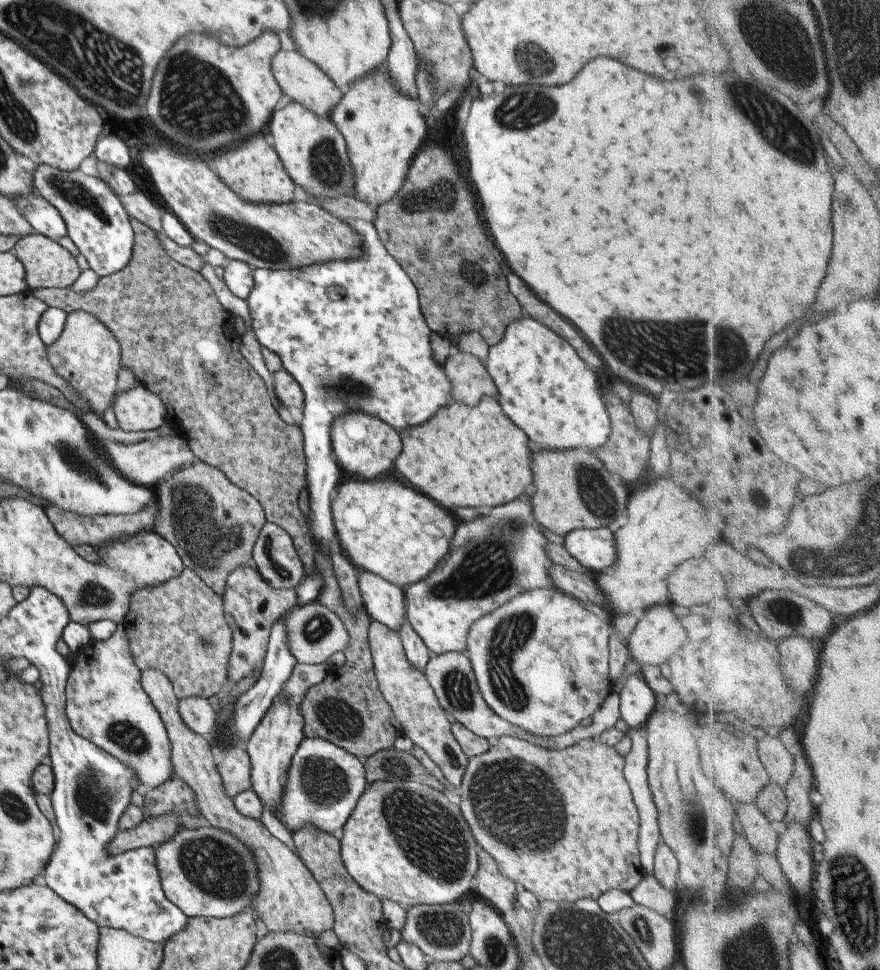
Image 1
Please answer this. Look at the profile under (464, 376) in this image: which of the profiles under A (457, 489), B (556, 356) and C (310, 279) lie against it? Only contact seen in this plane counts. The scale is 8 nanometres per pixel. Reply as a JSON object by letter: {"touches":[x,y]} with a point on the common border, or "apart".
{"A":{"touches":[478,400]},"B":{"touches":[491,380]},"C":{"touches":[449,385]}}

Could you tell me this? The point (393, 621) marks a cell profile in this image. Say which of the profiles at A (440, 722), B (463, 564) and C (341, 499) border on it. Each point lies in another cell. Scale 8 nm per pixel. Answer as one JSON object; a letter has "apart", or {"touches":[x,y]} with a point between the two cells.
{"A":{"touches":[383,625]},"B":{"touches":[403,605]},"C":{"touches":[380,577]}}

